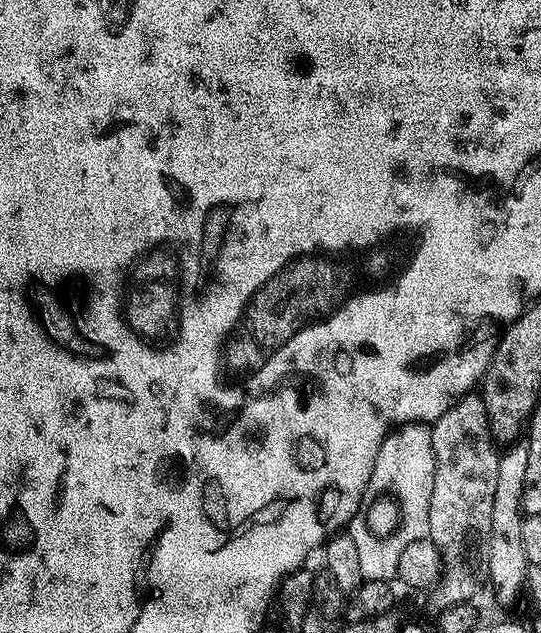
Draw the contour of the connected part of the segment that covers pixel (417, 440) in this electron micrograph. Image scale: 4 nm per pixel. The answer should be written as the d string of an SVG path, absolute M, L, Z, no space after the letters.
M405 424L387 433L363 496L363 502L369 502L369 510L359 510L349 525L349 534L357 545L357 559L361 561L364 580L394 581L397 562L401 560L405 546L428 539L429 498L433 494L434 477L435 455L428 425Z

